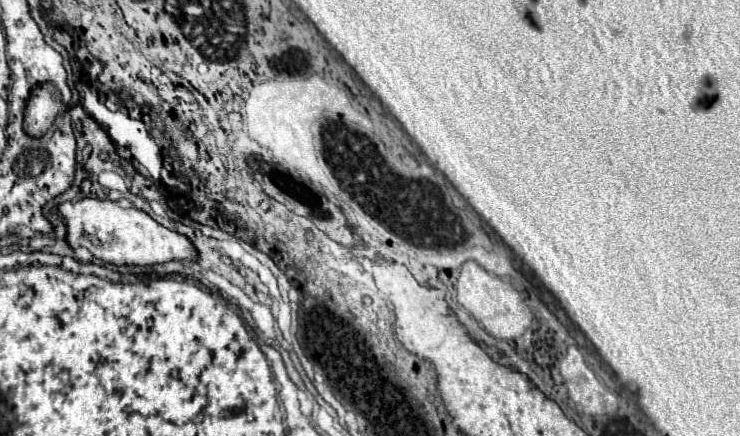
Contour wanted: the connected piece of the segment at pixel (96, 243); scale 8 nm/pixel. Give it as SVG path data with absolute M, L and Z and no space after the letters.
M73 199L65 201L57 207L65 227L67 227L67 243L71 249L87 247L95 257L115 263L115 265L153 265L165 263L171 259L193 259L193 245L179 233L159 225L145 211L135 207L123 209L113 201L101 199Z

